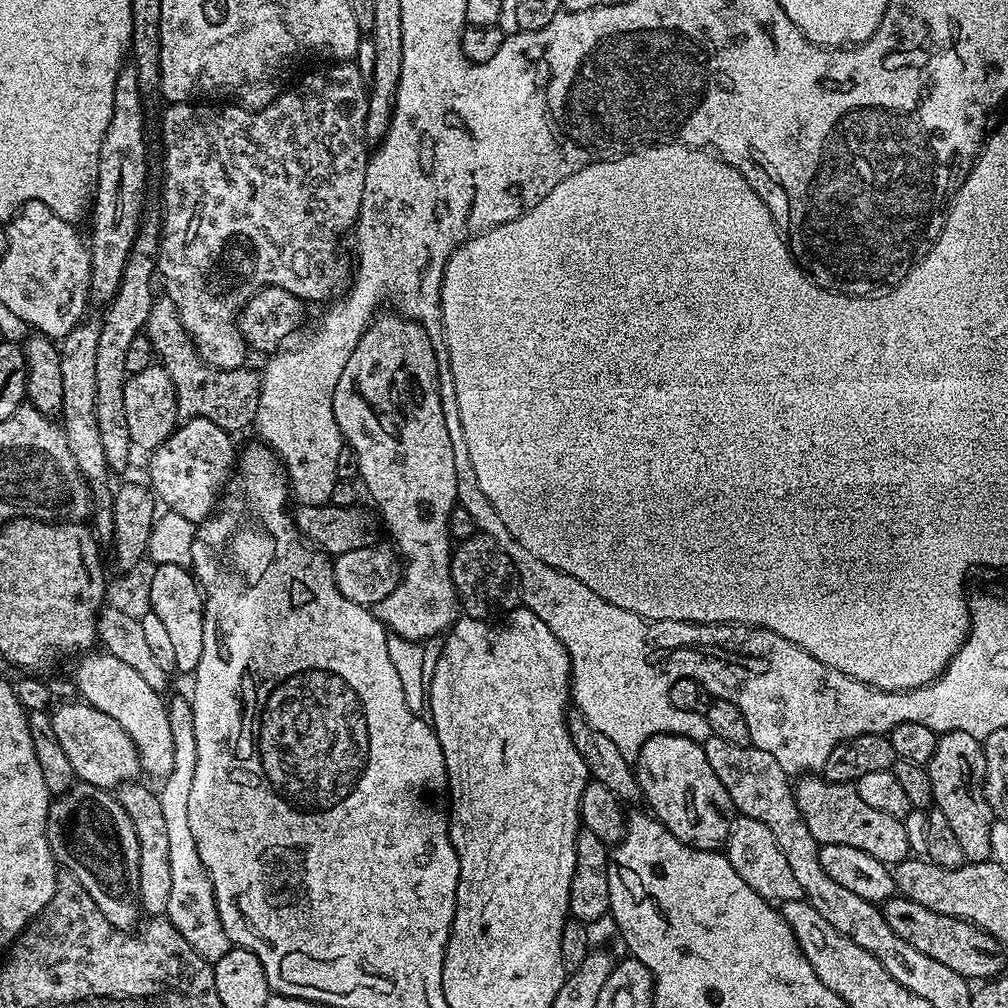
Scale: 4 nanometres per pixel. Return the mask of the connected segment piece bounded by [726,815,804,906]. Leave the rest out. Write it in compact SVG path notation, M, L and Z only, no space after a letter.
M737 815L728 835L726 858L738 878L742 878L742 882L746 882L746 886L750 886L750 890L754 890L762 899L780 906L786 902L804 899L802 886L798 878L794 878L790 862L786 862L786 854L782 854L778 838L774 838L774 834L770 834L770 829L762 826L762 822L749 816Z

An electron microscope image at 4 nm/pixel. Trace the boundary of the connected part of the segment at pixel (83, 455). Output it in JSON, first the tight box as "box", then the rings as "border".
{"box":[59,318,114,541],"border":[[[85,318],[70,330],[59,341],[60,361],[62,362],[62,410],[59,419],[66,434],[66,446],[70,446],[70,454],[74,454],[74,462],[78,462],[78,470],[84,475],[88,488],[92,491],[92,507],[94,509],[94,532],[101,541],[112,539],[114,530],[114,514],[112,513],[113,489],[108,489],[110,469],[106,462],[106,454],[102,451],[102,436],[98,434],[98,418],[94,410],[94,381],[96,381],[96,351],[98,350],[98,334],[100,320]]]}

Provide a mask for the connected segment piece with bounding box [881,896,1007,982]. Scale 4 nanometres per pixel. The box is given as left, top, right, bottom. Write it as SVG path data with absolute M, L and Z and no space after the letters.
M893 896L883 903L881 912L884 915L888 926L894 930L898 936L908 942L908 944L917 948L918 951L954 970L955 973L972 982L984 982L995 979L1005 971L1006 952L1000 943L994 939L988 932L982 931L980 927L974 926L962 919L956 919L950 915L938 914L937 911L929 910L926 906L921 906L908 897Z

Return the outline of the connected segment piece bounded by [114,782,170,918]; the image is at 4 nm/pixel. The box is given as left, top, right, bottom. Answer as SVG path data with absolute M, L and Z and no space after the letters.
M140 783L121 784L114 795L120 801L122 810L130 814L134 834L138 834L138 894L141 909L149 917L160 918L167 913L170 902L170 841L166 835L166 818L162 818L161 797L155 796L146 785Z

